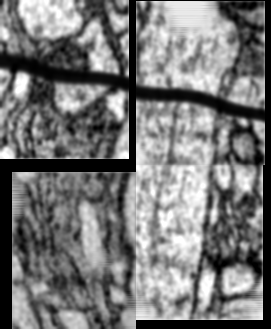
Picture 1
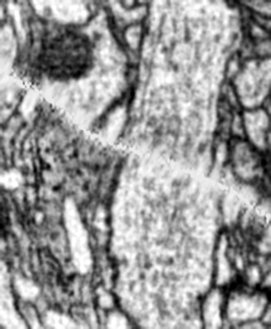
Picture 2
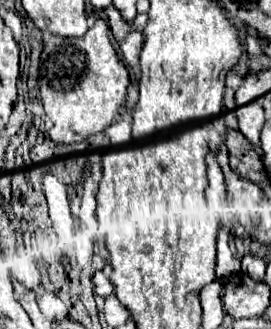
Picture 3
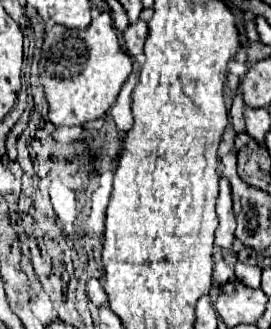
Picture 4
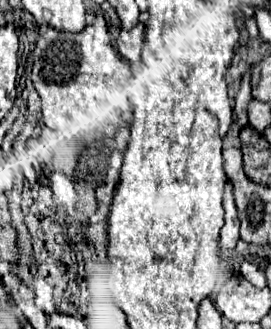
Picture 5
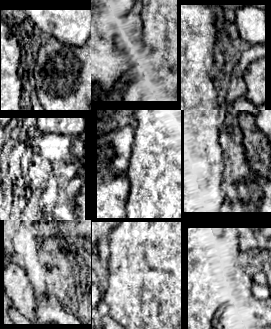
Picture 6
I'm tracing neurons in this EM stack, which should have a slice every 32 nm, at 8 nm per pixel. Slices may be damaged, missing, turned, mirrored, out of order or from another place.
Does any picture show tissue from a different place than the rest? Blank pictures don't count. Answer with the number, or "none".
none

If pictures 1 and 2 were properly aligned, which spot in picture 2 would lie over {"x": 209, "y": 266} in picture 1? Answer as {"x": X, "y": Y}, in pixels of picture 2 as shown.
{"x": 218, "y": 288}

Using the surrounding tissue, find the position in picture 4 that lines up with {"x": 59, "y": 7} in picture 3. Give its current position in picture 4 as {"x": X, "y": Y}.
{"x": 63, "y": 0}

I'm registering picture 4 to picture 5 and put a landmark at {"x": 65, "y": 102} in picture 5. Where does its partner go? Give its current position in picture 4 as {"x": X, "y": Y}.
{"x": 69, "y": 98}

